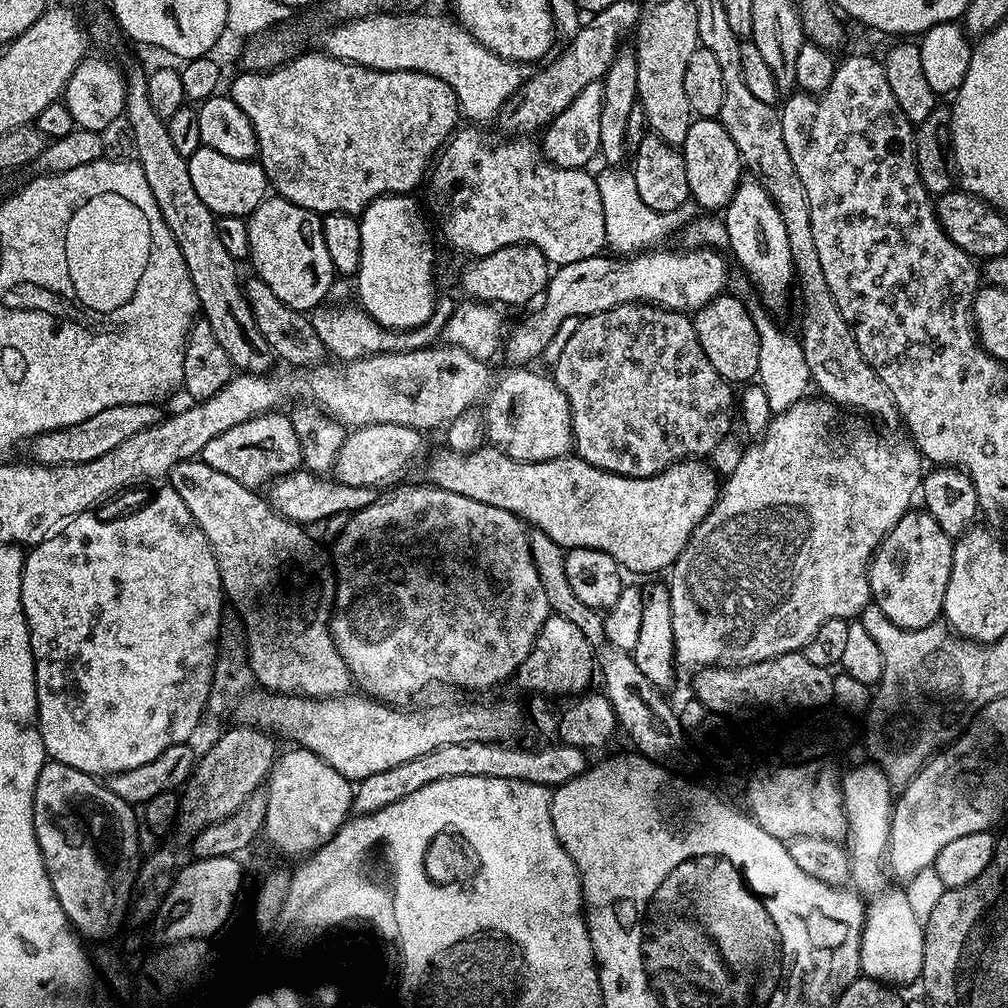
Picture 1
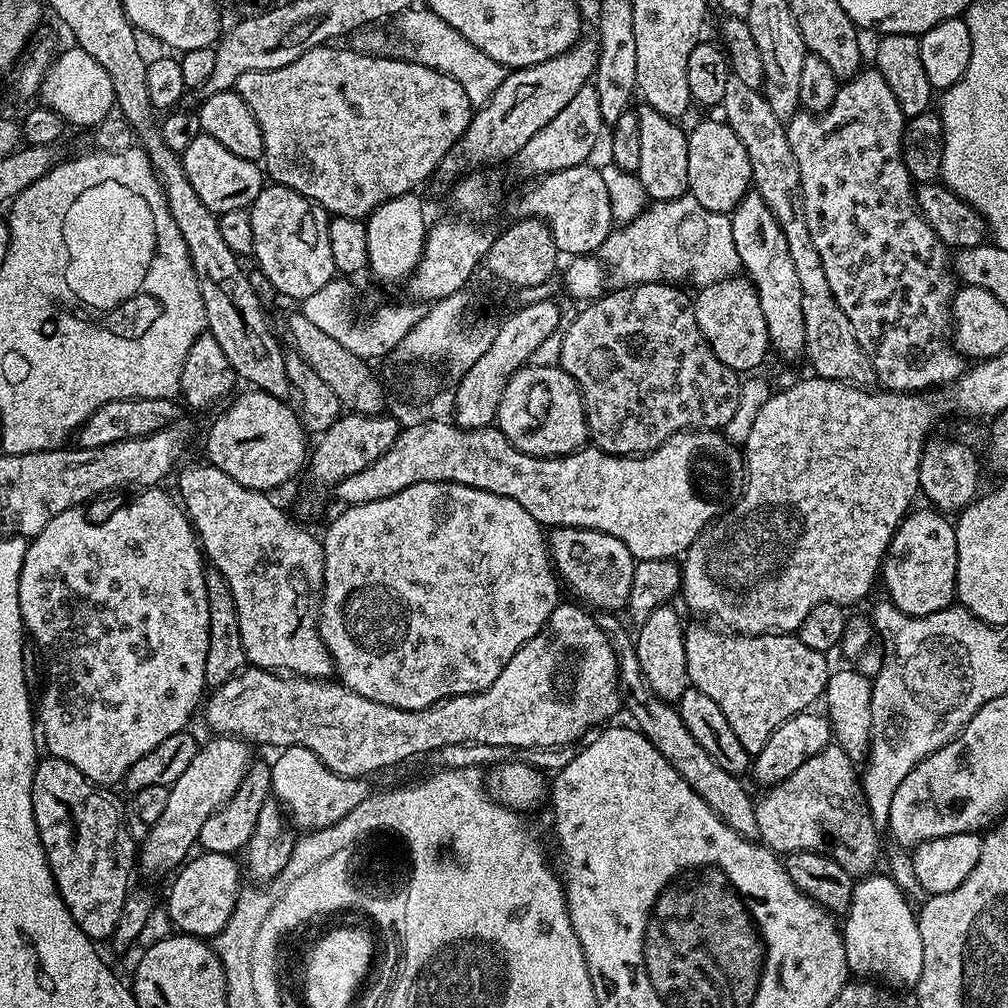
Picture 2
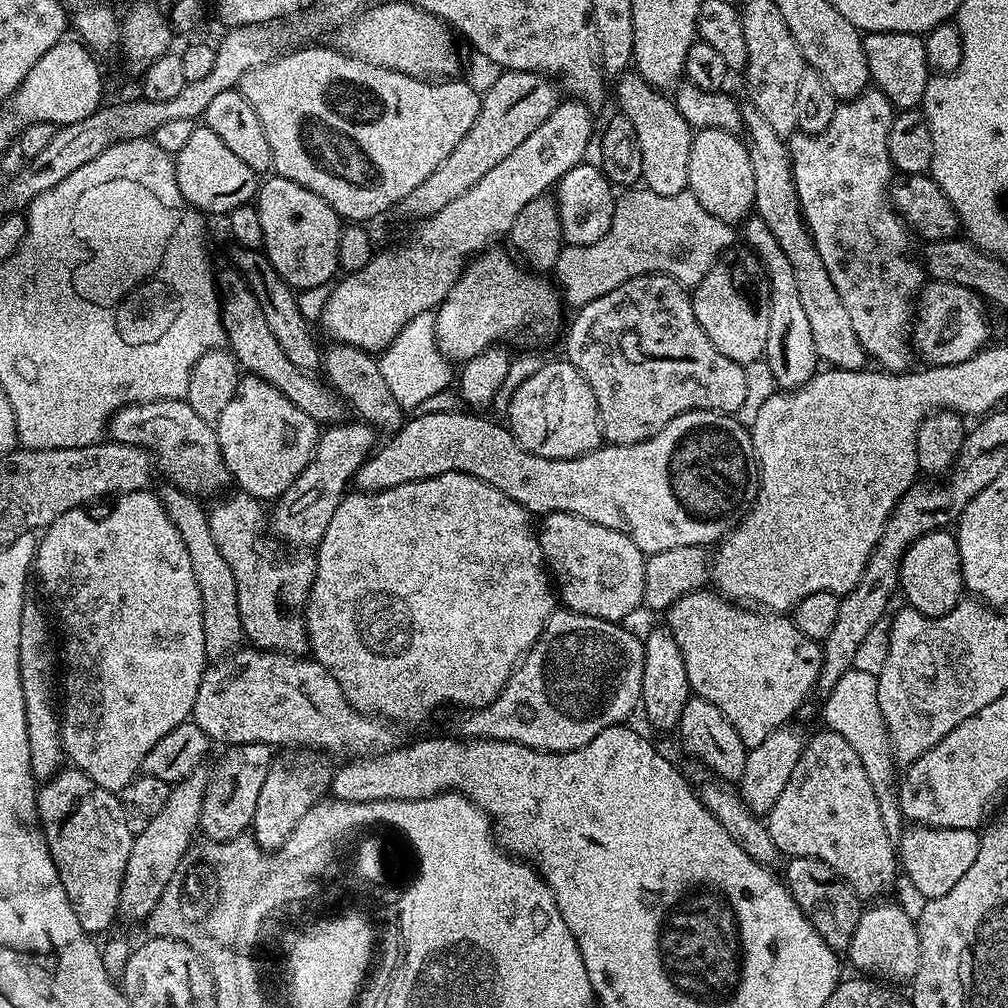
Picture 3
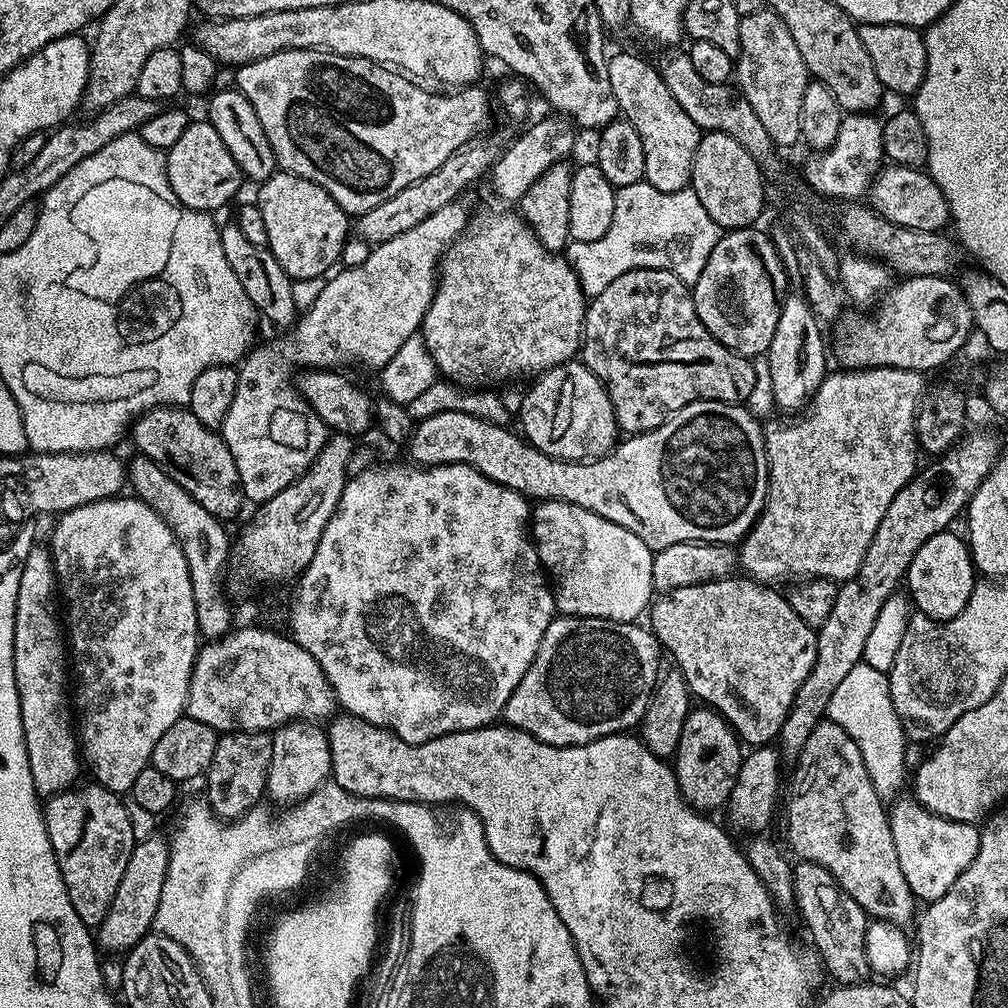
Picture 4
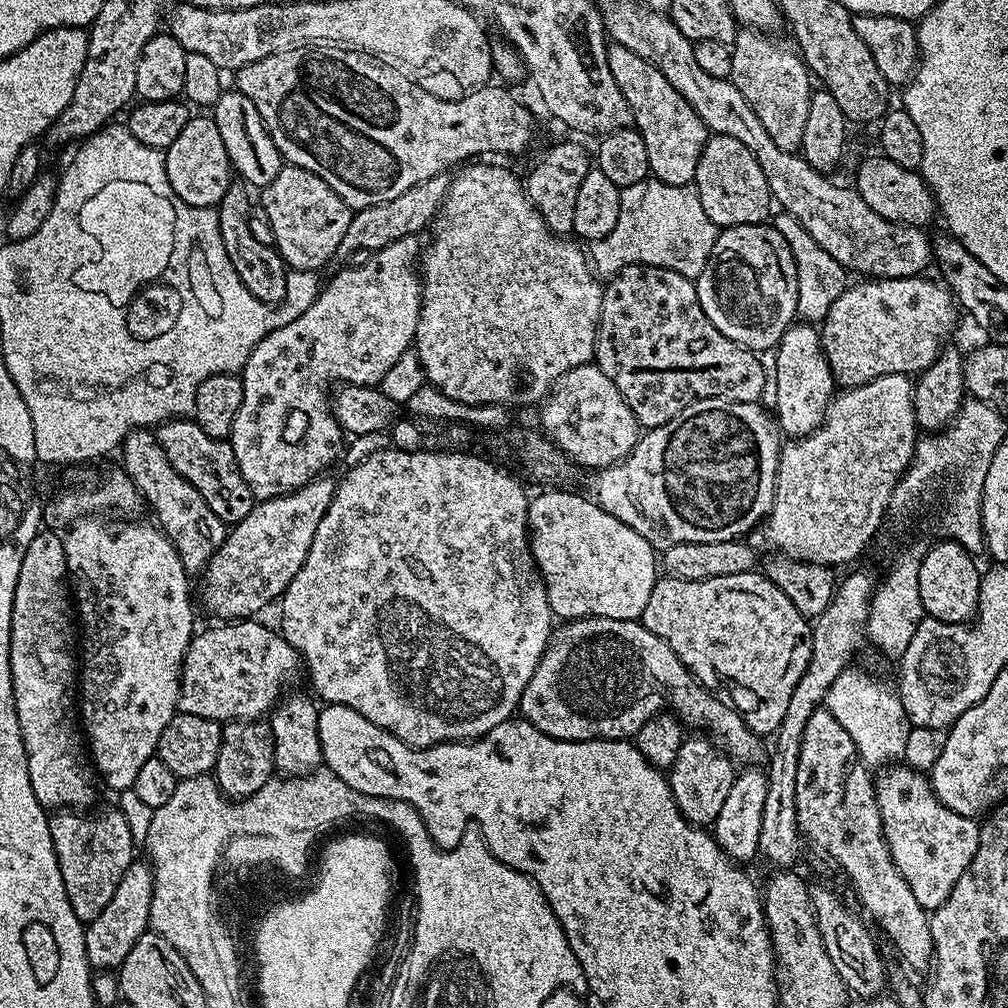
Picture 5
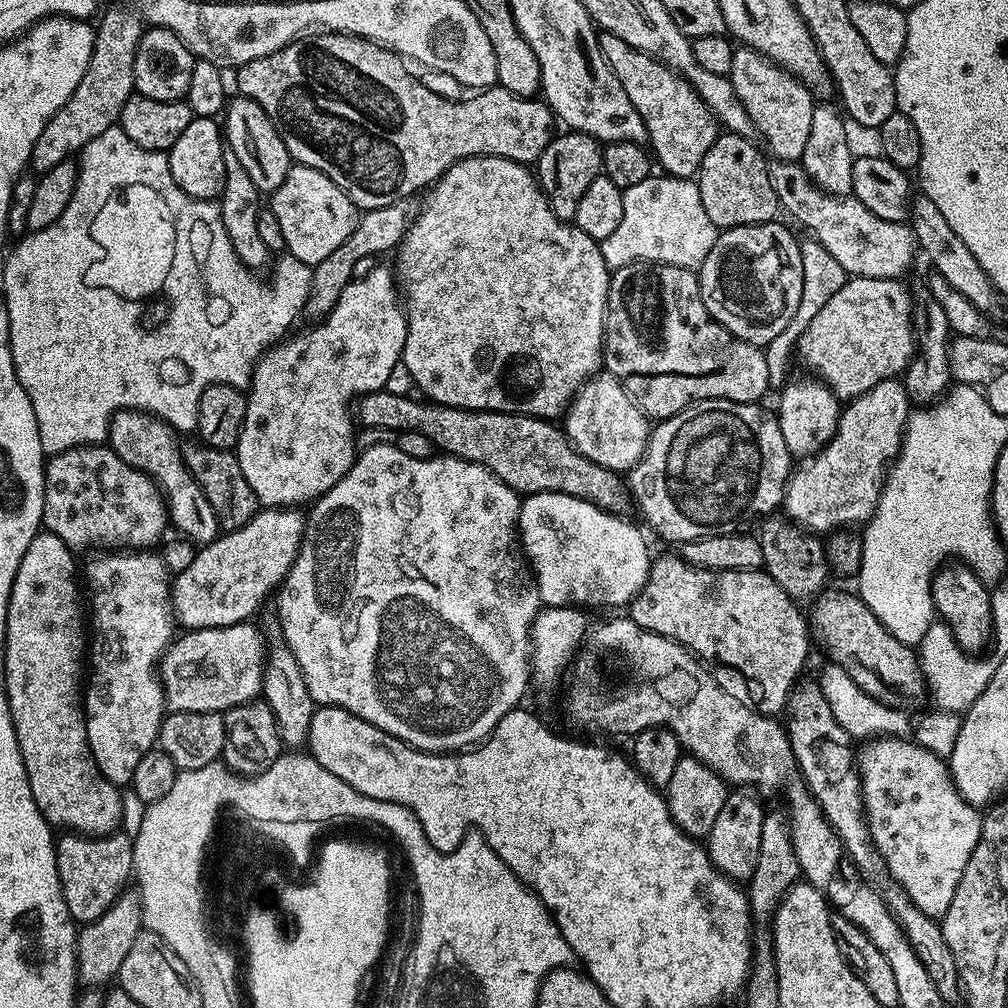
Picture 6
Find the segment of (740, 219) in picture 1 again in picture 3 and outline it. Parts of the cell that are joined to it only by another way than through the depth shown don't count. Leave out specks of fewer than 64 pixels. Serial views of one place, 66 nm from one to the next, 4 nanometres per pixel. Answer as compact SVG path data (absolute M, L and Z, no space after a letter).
M753 215L743 221L744 240L749 249L764 265L768 278L768 305L770 306L770 330L766 333L766 350L763 359L773 371L777 385L781 389L800 388L818 371L818 357L814 350L814 334L810 331L810 322L806 318L806 310L802 307L802 298L798 298L798 282L794 279L794 266L790 266L782 246L778 246L778 238L766 226L760 216Z

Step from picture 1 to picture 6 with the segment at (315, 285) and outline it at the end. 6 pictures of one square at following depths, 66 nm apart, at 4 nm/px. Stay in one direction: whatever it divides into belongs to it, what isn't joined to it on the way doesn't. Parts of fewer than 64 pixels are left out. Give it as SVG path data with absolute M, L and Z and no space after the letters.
M293 163L282 186L271 193L270 200L270 211L274 218L278 218L287 255L298 258L303 264L315 266L333 250L338 250L338 246L350 238L350 230L354 230L358 219L356 203L342 190L342 186L326 178L322 170L314 170L305 164Z

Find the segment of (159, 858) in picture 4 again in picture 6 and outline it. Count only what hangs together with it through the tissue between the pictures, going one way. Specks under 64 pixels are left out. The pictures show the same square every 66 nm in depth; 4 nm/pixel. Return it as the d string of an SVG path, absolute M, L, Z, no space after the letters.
M131 891L121 892L100 920L85 924L79 929L76 938L76 978L85 989L103 989L119 977L122 962L126 962L130 946L134 946L134 938L138 938L144 928L139 895Z

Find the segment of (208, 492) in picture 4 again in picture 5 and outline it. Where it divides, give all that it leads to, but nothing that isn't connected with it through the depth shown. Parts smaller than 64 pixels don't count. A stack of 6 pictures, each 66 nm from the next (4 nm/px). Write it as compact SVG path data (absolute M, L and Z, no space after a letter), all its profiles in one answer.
M192 418L165 420L155 429L154 435L166 458L170 458L170 466L174 466L174 470L178 470L178 474L182 474L182 478L190 482L202 498L206 498L206 506L218 514L222 523L231 526L250 514L258 501L250 486L246 486L242 470L238 470L238 458L234 458L234 450L227 439L210 438L210 434L206 434L206 430L202 430L202 426L198 426Z

